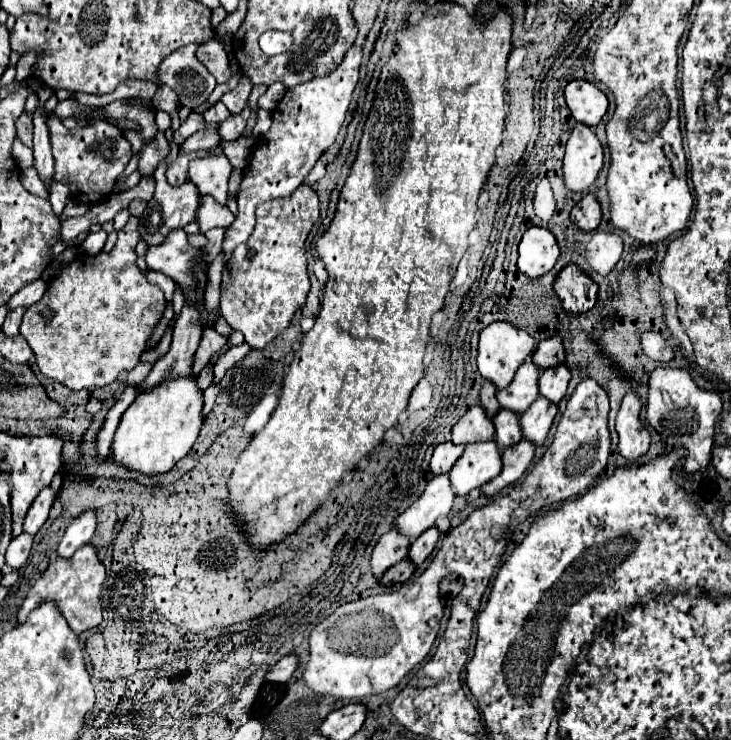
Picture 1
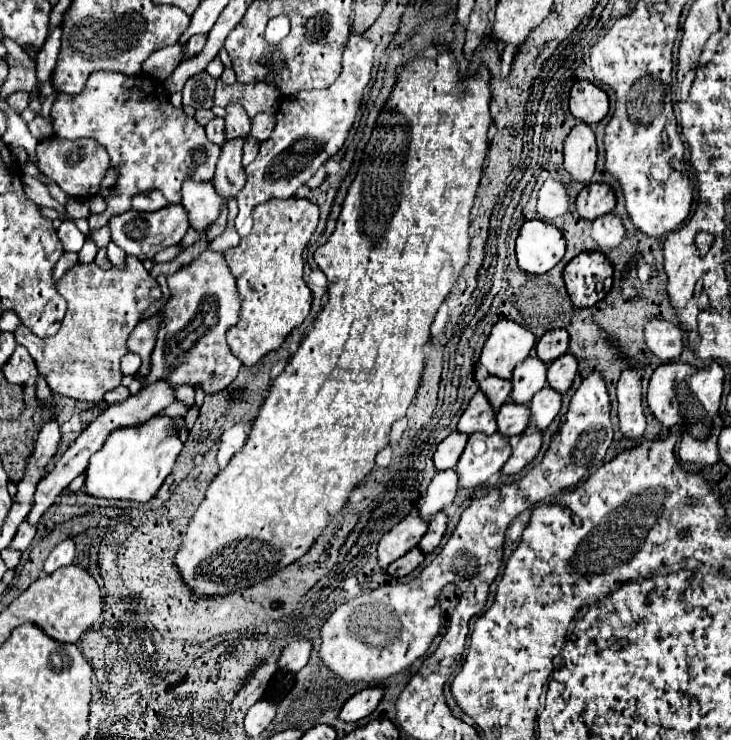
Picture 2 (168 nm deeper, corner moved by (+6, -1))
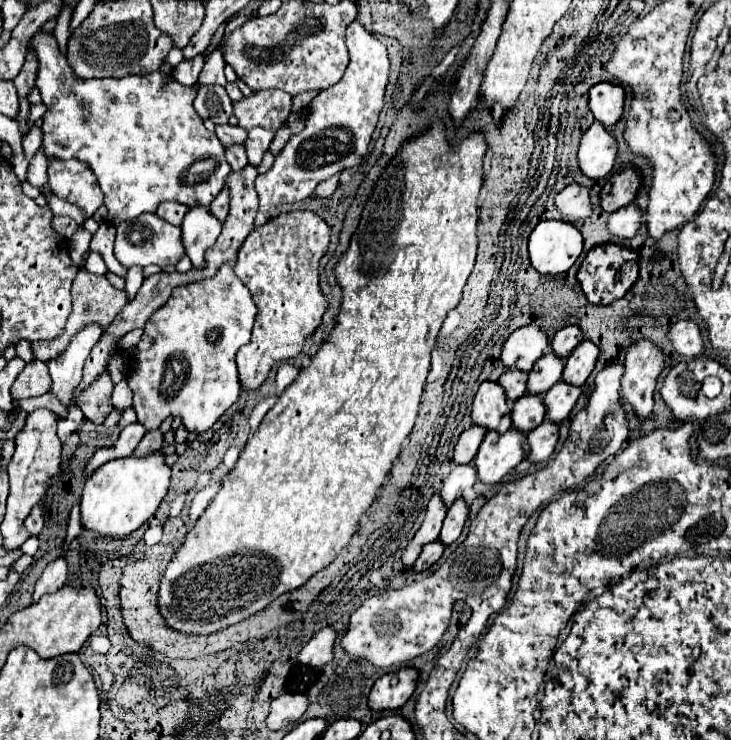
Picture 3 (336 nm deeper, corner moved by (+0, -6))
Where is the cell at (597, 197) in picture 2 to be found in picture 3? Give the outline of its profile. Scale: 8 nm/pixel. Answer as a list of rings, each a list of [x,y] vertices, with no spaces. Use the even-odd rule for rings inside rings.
[[[628,166],[612,174],[600,190],[600,208],[608,214],[620,210],[622,206],[630,204],[636,198],[638,188],[640,188],[640,176],[636,174],[634,168]]]

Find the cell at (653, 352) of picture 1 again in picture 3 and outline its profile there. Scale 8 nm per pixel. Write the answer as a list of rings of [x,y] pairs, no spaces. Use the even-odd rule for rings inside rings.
[[[680,320],[680,322],[672,324],[668,330],[668,340],[670,340],[674,352],[684,358],[696,358],[704,350],[700,330],[694,322]]]

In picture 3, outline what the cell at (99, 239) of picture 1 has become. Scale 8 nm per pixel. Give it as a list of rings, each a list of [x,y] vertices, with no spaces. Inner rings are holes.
[[[90,252],[84,268],[88,272],[94,272],[94,274],[106,274],[106,264],[104,264],[104,260],[102,260],[102,256],[98,252]]]

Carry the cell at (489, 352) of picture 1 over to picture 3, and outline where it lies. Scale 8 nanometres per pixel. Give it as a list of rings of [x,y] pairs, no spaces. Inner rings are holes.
[[[536,326],[518,328],[502,344],[500,362],[506,368],[528,372],[534,366],[534,362],[542,356],[546,346],[548,346],[548,336],[542,334],[540,328]]]

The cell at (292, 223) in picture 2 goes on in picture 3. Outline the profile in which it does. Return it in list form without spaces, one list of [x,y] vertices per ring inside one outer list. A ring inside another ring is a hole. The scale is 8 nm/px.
[[[294,210],[294,212],[282,212],[276,218],[270,218],[264,224],[256,226],[250,232],[250,238],[246,238],[246,242],[242,244],[242,250],[238,250],[238,262],[234,266],[234,272],[248,286],[258,308],[252,328],[252,338],[236,354],[242,388],[258,388],[266,380],[270,368],[276,362],[298,356],[304,346],[304,338],[310,336],[320,326],[328,300],[318,288],[318,262],[324,256],[328,244],[330,244],[330,226],[310,210]]]

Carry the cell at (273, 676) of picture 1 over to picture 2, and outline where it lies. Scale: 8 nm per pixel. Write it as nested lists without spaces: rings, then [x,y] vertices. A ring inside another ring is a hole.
[[[308,639],[294,641],[294,643],[284,647],[284,651],[280,655],[280,661],[278,661],[278,667],[296,673],[308,663],[310,651],[312,651],[312,641],[308,641]]]

